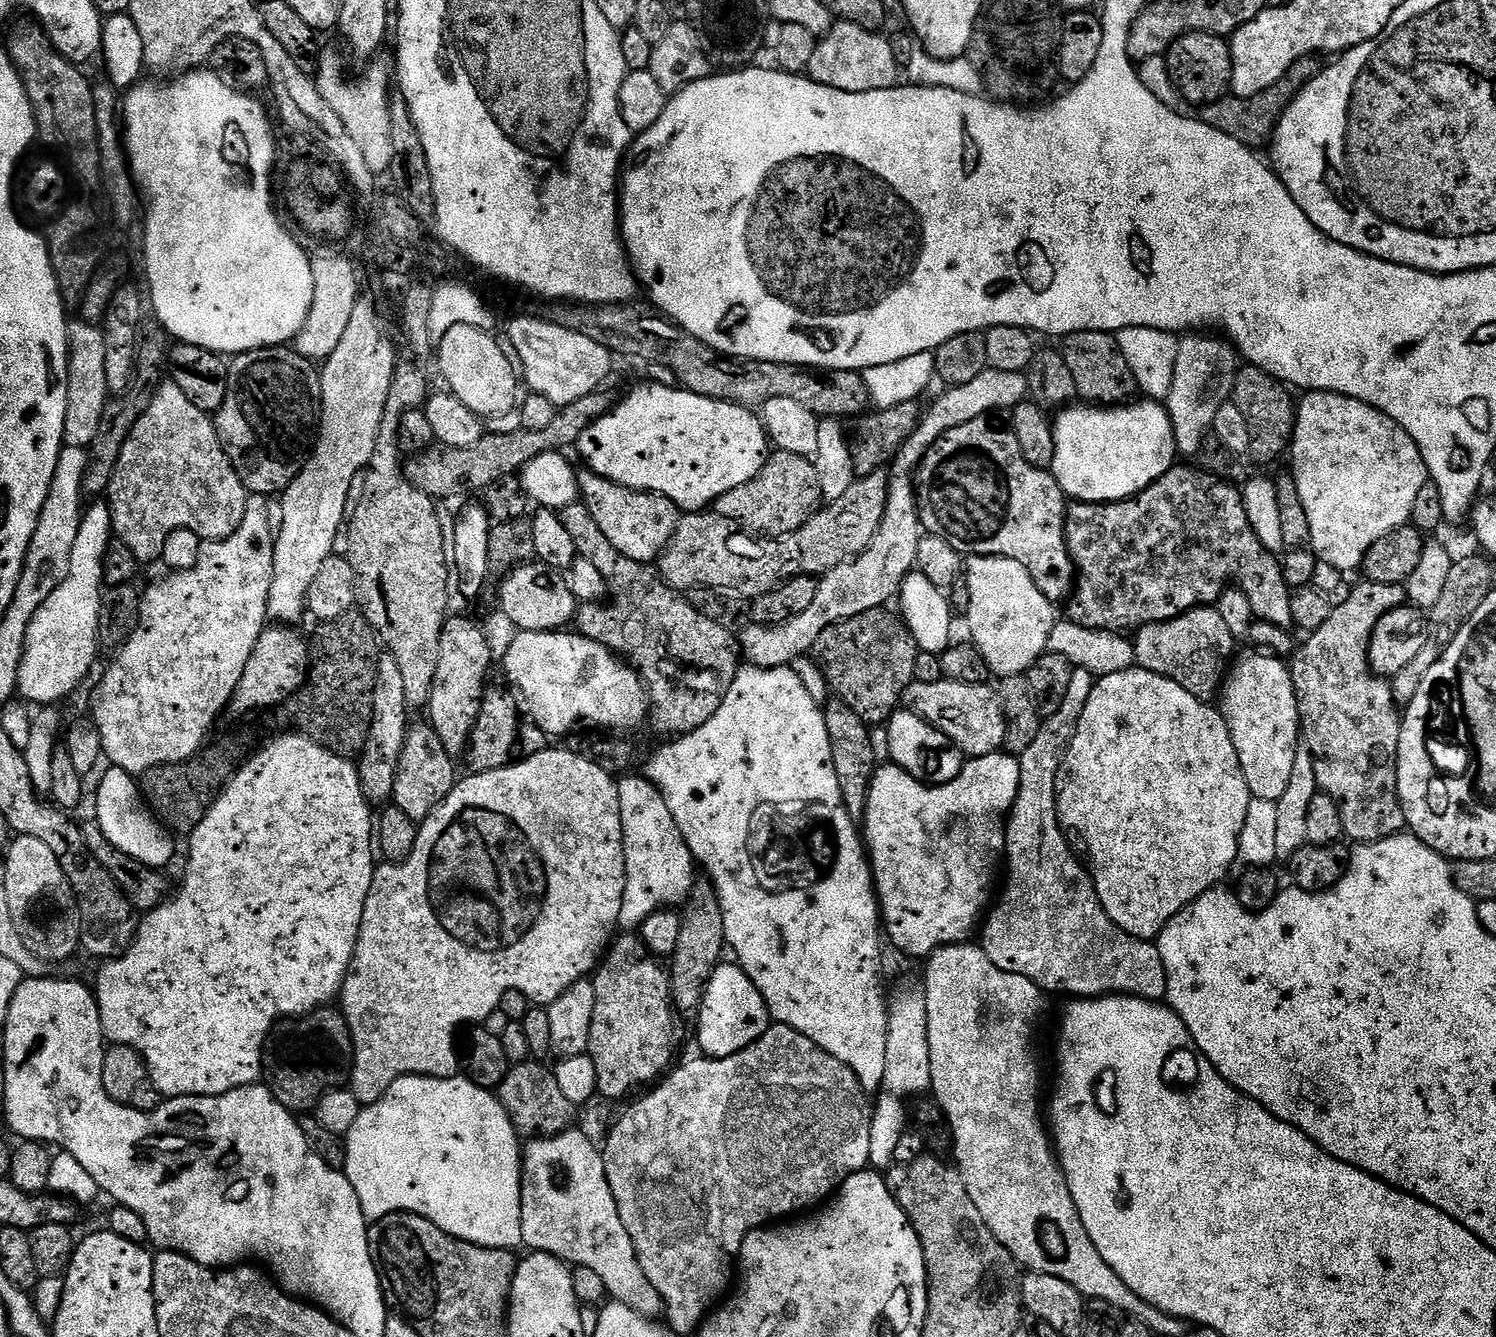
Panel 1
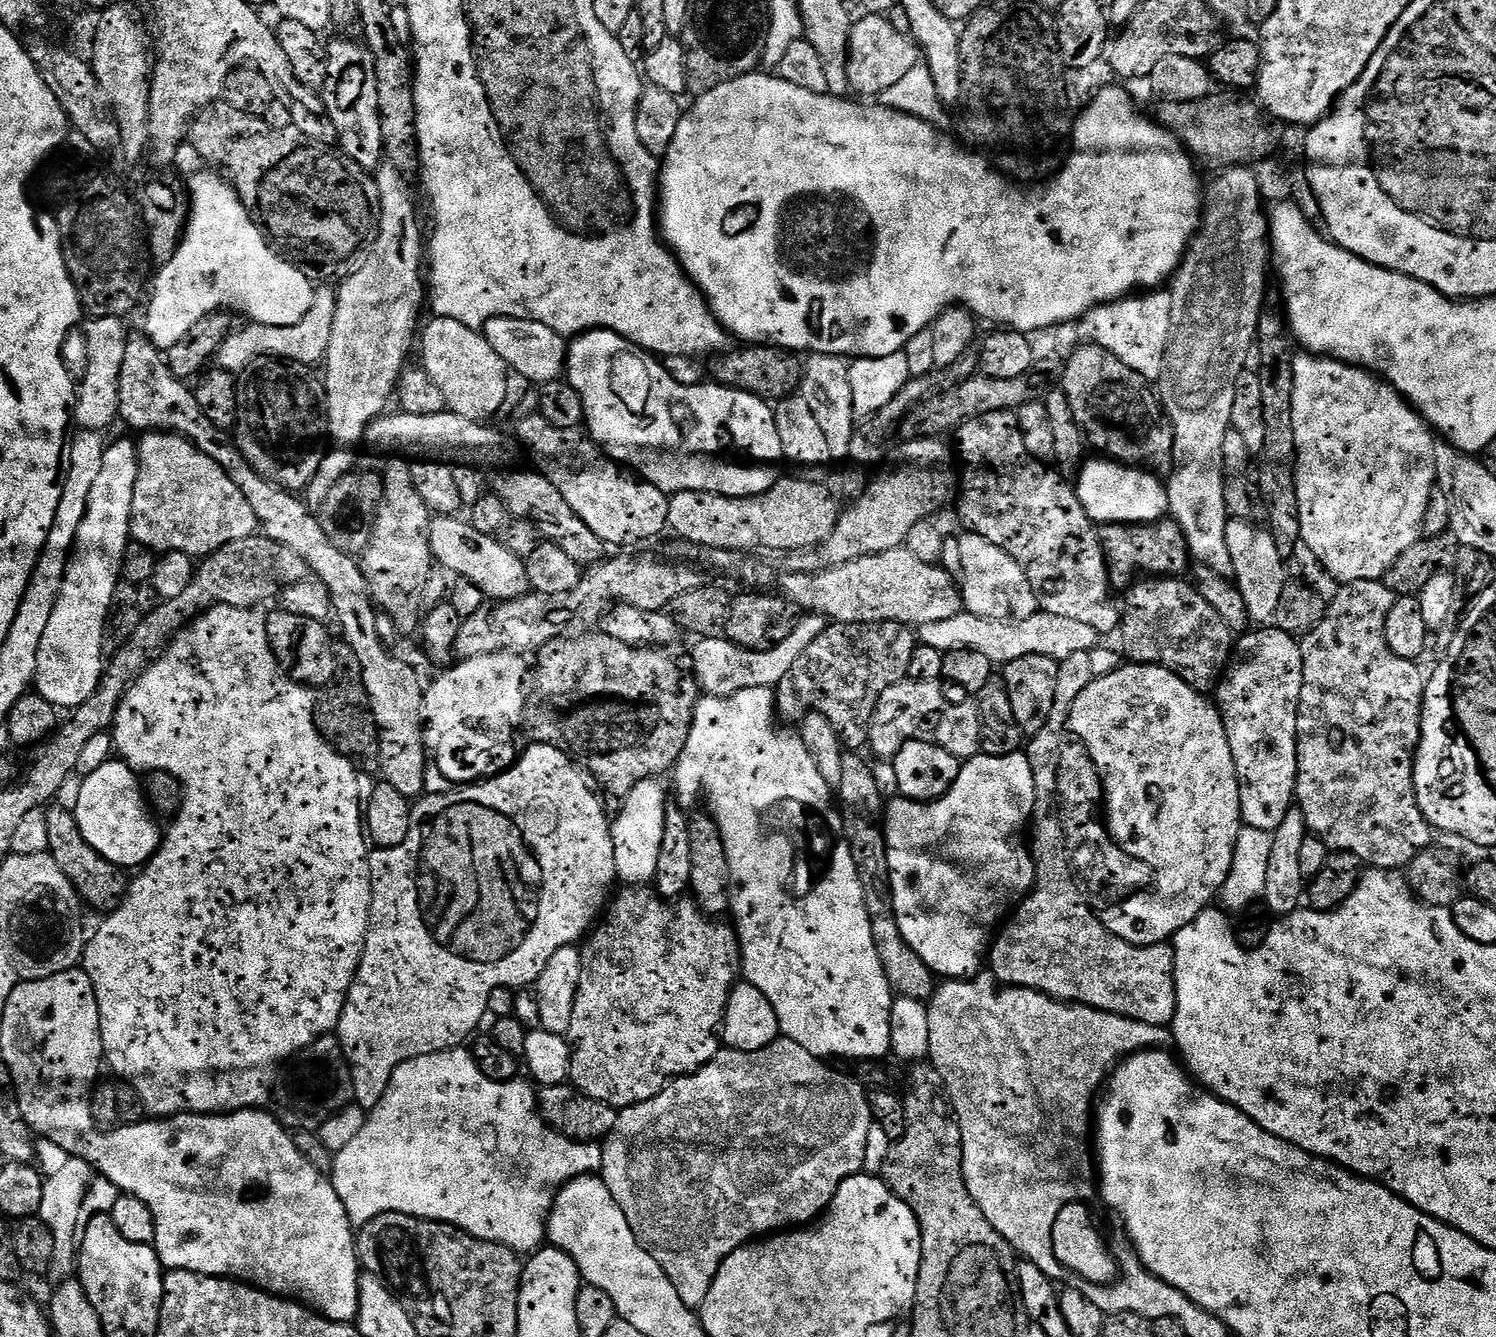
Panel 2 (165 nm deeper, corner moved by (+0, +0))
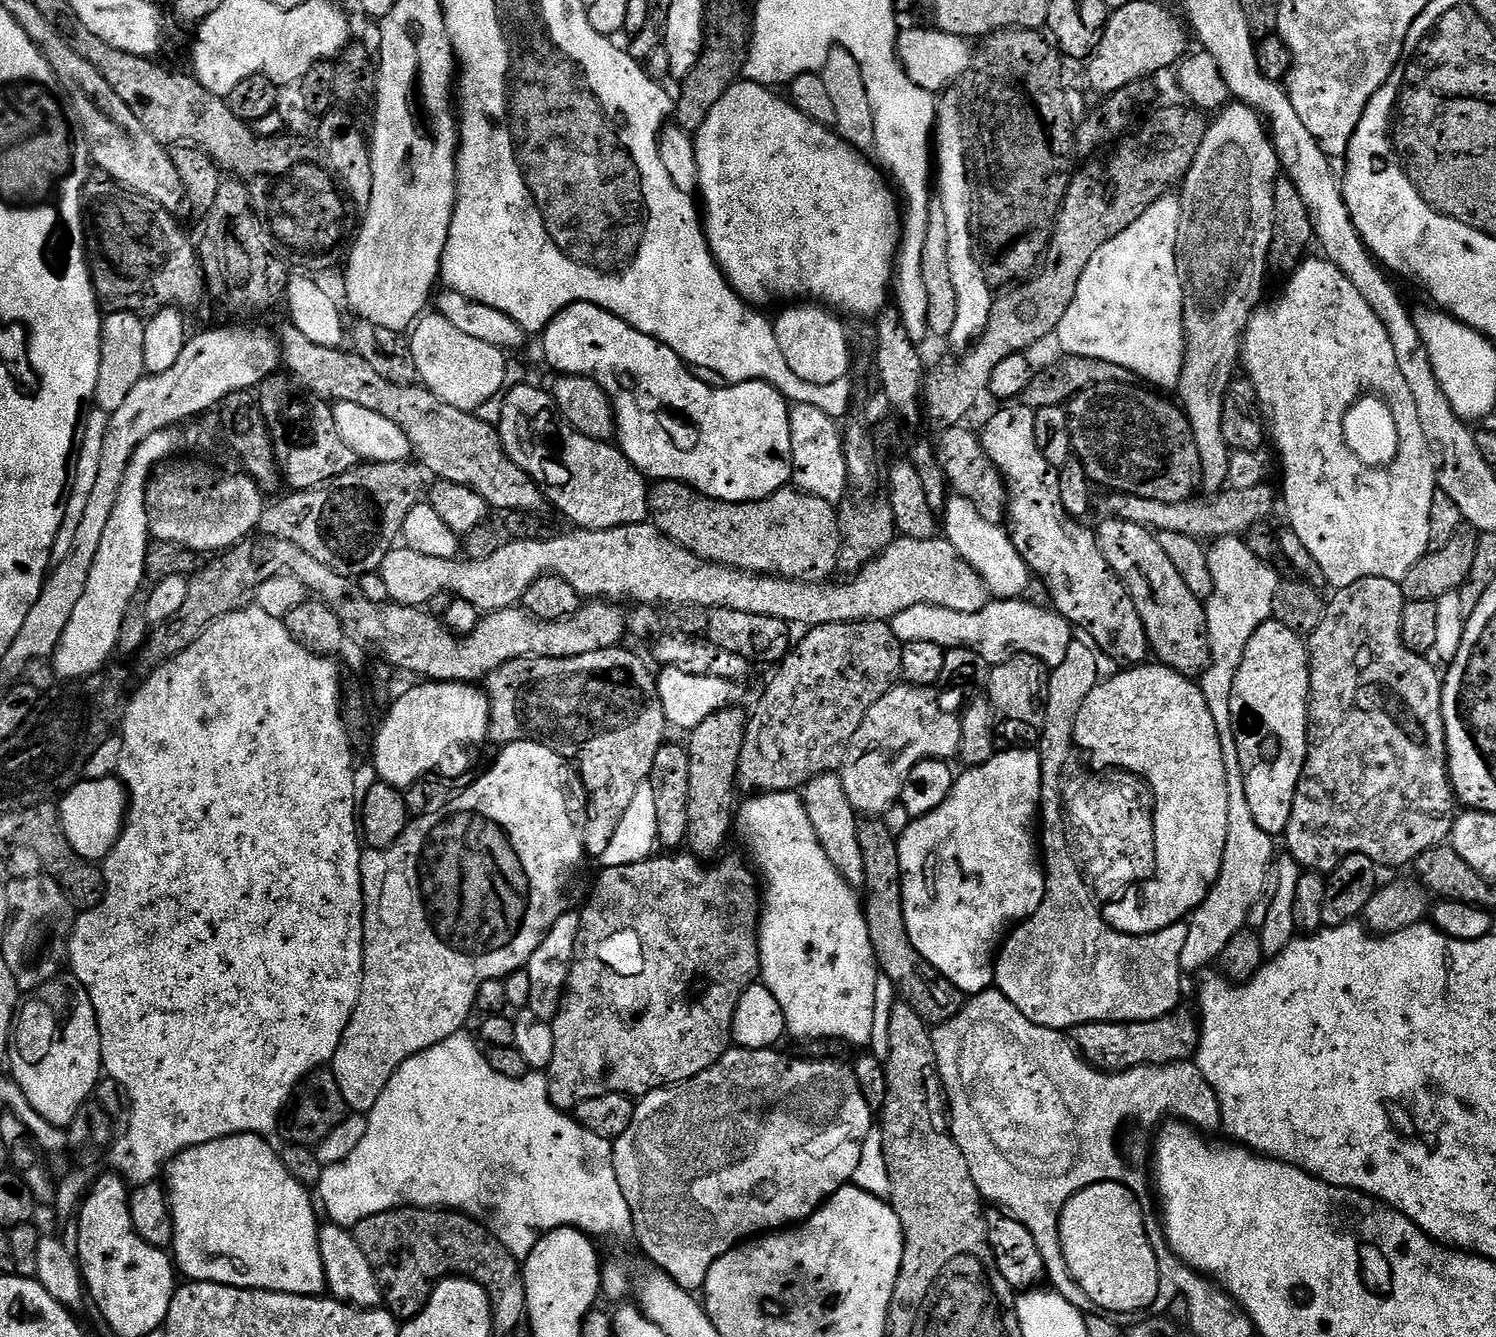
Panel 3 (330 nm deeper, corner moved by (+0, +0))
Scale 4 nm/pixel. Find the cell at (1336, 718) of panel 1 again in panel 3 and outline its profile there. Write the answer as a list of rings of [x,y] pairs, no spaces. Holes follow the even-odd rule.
[[[1362,578],[1358,582],[1354,582],[1350,586],[1345,588],[1335,589],[1331,593],[1331,598],[1327,601],[1324,616],[1318,623],[1316,629],[1313,630],[1312,634],[1307,637],[1306,643],[1308,645],[1308,671],[1310,673],[1310,699],[1308,702],[1308,757],[1304,763],[1304,769],[1300,775],[1300,781],[1296,787],[1296,793],[1294,794],[1294,806],[1292,807],[1292,813],[1290,814],[1290,822],[1288,828],[1284,831],[1282,837],[1283,843],[1288,843],[1286,848],[1287,855],[1294,857],[1300,864],[1301,869],[1310,872],[1319,872],[1321,874],[1330,874],[1336,869],[1338,865],[1343,862],[1346,857],[1350,854],[1366,854],[1366,858],[1370,858],[1377,866],[1383,866],[1384,864],[1388,868],[1400,868],[1403,864],[1411,865],[1415,862],[1419,856],[1430,851],[1432,848],[1439,848],[1451,837],[1452,825],[1456,822],[1458,815],[1458,801],[1456,799],[1455,792],[1452,791],[1452,779],[1448,777],[1448,739],[1444,733],[1444,719],[1442,718],[1442,694],[1440,693],[1442,687],[1442,676],[1436,668],[1431,659],[1420,656],[1416,652],[1412,652],[1402,642],[1402,614],[1404,613],[1404,605],[1406,603],[1402,590],[1400,589],[1399,583],[1390,578]]]

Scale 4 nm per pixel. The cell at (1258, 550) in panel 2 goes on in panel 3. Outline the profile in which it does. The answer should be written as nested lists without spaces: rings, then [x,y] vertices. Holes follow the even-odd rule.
[[[1227,536],[1221,540],[1211,541],[1210,547],[1207,549],[1208,553],[1208,579],[1212,581],[1212,591],[1206,600],[1206,607],[1204,613],[1206,614],[1206,622],[1208,623],[1208,655],[1210,657],[1208,661],[1208,667],[1200,673],[1198,677],[1198,683],[1202,694],[1206,698],[1206,706],[1210,706],[1210,714],[1214,714],[1214,726],[1218,726],[1218,734],[1220,735],[1220,741],[1222,742],[1222,758],[1226,762],[1226,774],[1228,775],[1228,801],[1230,802],[1230,826],[1228,827],[1228,833],[1226,834],[1226,854],[1222,858],[1222,870],[1218,874],[1216,879],[1216,885],[1208,891],[1208,896],[1203,900],[1201,904],[1196,908],[1196,911],[1191,913],[1190,919],[1187,921],[1188,933],[1186,934],[1186,946],[1182,946],[1182,958],[1180,959],[1180,967],[1185,973],[1196,972],[1199,968],[1204,968],[1208,963],[1219,961],[1222,950],[1226,950],[1226,942],[1230,942],[1230,938],[1234,938],[1234,934],[1238,934],[1248,922],[1248,915],[1254,905],[1261,903],[1262,897],[1265,895],[1264,887],[1269,887],[1270,884],[1270,869],[1274,864],[1274,855],[1272,856],[1272,844],[1274,844],[1273,837],[1266,834],[1266,830],[1262,830],[1262,826],[1258,826],[1258,822],[1254,822],[1254,814],[1250,814],[1250,802],[1246,802],[1246,786],[1244,785],[1244,775],[1242,774],[1242,766],[1240,765],[1240,759],[1238,758],[1238,742],[1234,738],[1234,730],[1232,729],[1232,715],[1230,714],[1230,694],[1234,690],[1234,678],[1236,677],[1236,671],[1238,666],[1242,662],[1242,654],[1246,650],[1246,646],[1250,642],[1250,638],[1254,634],[1254,630],[1258,630],[1258,626],[1262,626],[1268,620],[1273,619],[1272,607],[1274,606],[1275,592],[1278,590],[1282,583],[1282,576],[1276,573],[1277,569],[1273,565],[1262,562],[1254,554],[1254,550],[1250,550],[1247,539],[1239,536]]]

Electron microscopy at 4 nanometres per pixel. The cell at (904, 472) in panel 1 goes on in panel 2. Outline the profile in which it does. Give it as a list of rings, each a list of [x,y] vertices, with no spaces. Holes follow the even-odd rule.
[[[815,614],[801,615],[800,621],[790,630],[790,634],[782,636],[771,648],[754,650],[738,646],[733,640],[724,636],[697,639],[692,648],[692,668],[694,679],[701,689],[710,696],[732,696],[738,690],[754,690],[755,688],[775,689],[794,670],[794,662],[802,658],[806,646],[818,638],[826,627],[823,616]]]

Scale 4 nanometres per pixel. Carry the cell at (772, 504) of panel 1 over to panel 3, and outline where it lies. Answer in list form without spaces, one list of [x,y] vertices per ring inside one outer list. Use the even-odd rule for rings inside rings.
[[[661,480],[651,485],[648,514],[662,535],[711,564],[805,582],[827,581],[831,577],[828,575],[838,569],[840,517],[837,509],[795,486],[785,486],[761,500],[739,504],[703,496],[697,488],[680,480]]]

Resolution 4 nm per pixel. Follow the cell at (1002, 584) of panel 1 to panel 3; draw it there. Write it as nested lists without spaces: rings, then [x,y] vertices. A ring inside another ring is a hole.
[[[952,494],[947,497],[942,517],[943,539],[949,540],[960,557],[970,562],[970,566],[974,566],[974,570],[995,599],[1014,600],[1025,595],[1030,569],[1022,554],[1018,554],[1016,541],[1002,529],[1000,524],[986,522],[986,518],[982,518],[982,514],[978,514],[976,507],[964,496]]]

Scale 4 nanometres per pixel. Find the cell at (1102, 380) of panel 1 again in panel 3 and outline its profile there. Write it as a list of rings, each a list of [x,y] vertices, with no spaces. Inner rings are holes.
[[[1102,382],[1102,386],[1090,386],[1090,390],[1082,390],[1079,394],[1068,401],[1066,411],[1068,413],[1068,421],[1070,422],[1070,434],[1072,435],[1072,450],[1078,457],[1081,464],[1084,465],[1088,479],[1093,485],[1104,487],[1104,490],[1114,492],[1125,492],[1127,496],[1137,496],[1138,498],[1150,498],[1154,502],[1170,502],[1177,504],[1178,502],[1186,502],[1193,499],[1201,491],[1202,488],[1202,458],[1198,458],[1198,442],[1194,442],[1194,434],[1192,427],[1188,421],[1188,417],[1184,414],[1184,409],[1179,403],[1171,404],[1168,400],[1163,400],[1155,391],[1149,390],[1147,387],[1137,386],[1136,384],[1119,384],[1118,382]]]

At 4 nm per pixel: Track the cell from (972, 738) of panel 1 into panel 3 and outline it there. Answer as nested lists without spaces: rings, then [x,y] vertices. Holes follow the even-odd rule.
[[[901,683],[878,698],[866,714],[858,734],[848,744],[843,768],[839,769],[842,786],[850,806],[864,818],[880,818],[900,799],[904,777],[923,760],[951,761],[959,753],[962,726],[957,713],[947,712],[927,688]]]

